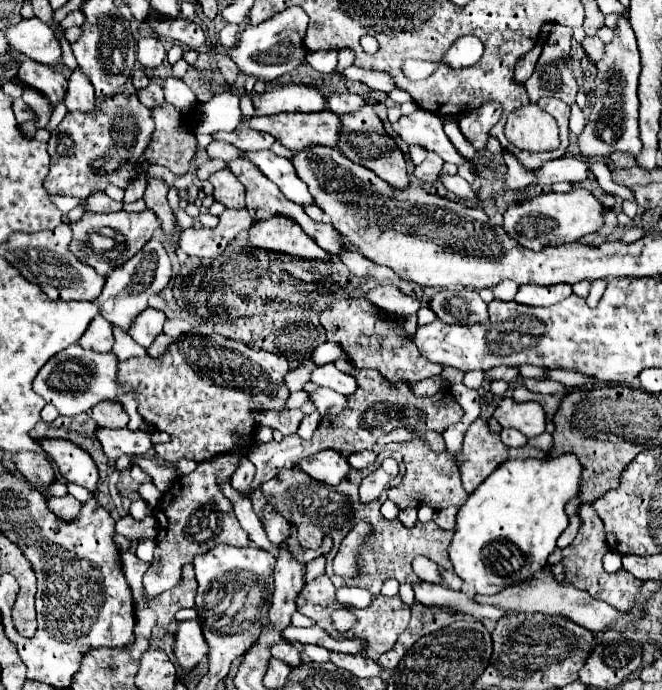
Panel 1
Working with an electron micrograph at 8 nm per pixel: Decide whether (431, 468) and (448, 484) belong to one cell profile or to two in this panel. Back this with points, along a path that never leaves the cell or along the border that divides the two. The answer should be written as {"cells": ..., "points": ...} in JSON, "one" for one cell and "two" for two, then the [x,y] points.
{"cells":"one","points":[[437,480]]}

